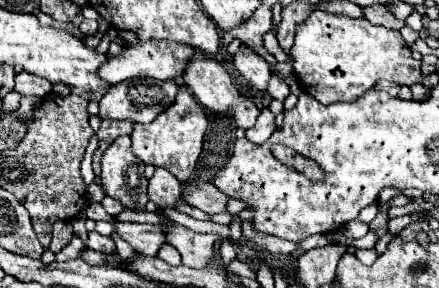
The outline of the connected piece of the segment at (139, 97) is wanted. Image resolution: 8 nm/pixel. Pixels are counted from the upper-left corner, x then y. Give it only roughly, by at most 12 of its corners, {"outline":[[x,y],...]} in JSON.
{"outline":[[127,79],[99,101],[101,119],[151,123],[177,81]]}

